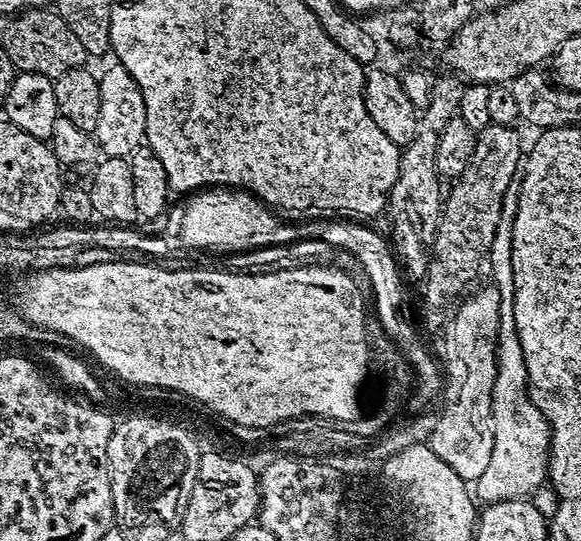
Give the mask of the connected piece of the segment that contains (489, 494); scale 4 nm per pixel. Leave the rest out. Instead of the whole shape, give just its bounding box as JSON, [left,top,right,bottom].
[475,334,549,502]

